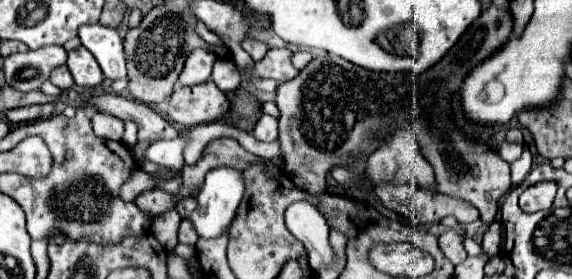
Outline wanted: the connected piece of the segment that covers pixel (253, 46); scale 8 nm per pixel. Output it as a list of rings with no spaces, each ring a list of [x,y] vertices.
[[[244,39],[242,41],[242,47],[250,53],[250,57],[254,61],[260,61],[268,53],[268,45],[262,43],[262,41],[258,41],[258,39]]]

